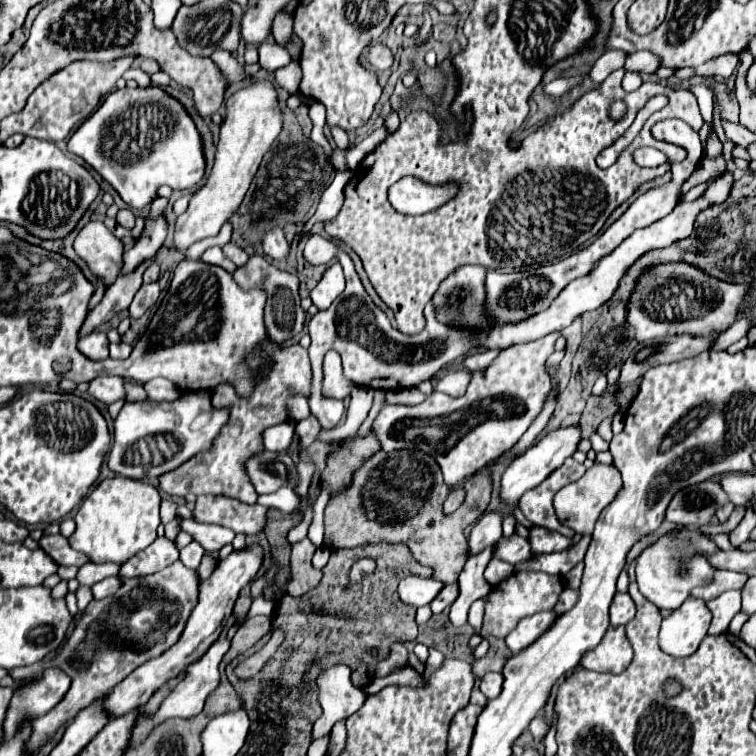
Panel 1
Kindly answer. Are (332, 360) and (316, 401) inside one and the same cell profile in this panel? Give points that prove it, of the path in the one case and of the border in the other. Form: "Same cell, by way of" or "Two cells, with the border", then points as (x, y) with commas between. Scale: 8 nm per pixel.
Two cells, with the border (320, 363), (323, 375), (322, 392), (324, 397), (343, 400)

